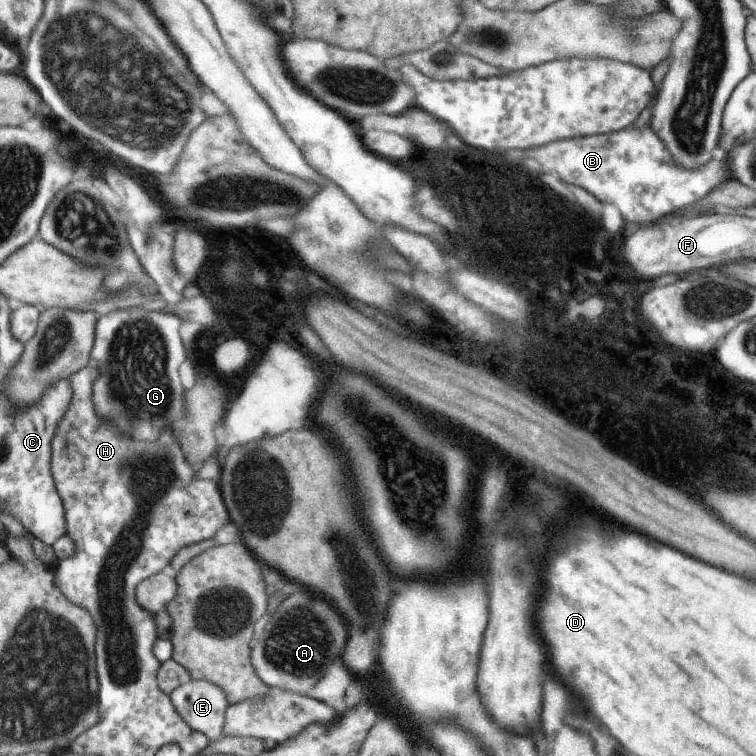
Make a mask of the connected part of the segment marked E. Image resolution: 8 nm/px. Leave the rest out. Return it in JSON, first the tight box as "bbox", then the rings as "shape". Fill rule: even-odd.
{"bbox":[168,679,229,741],"shape":[[[190,679],[168,695],[189,728],[202,732],[210,741],[223,736],[224,710],[229,704],[216,684]]]}

